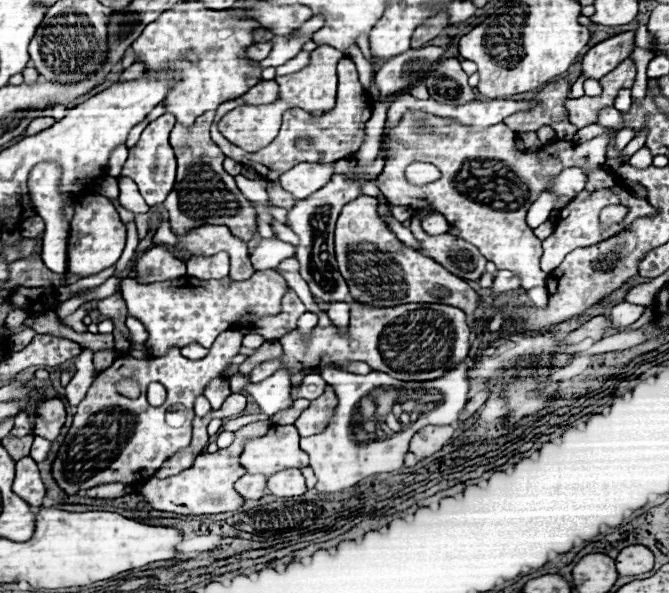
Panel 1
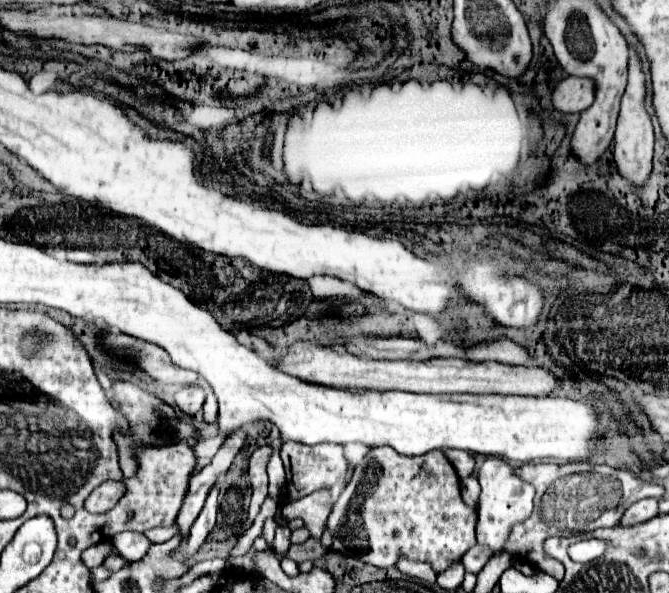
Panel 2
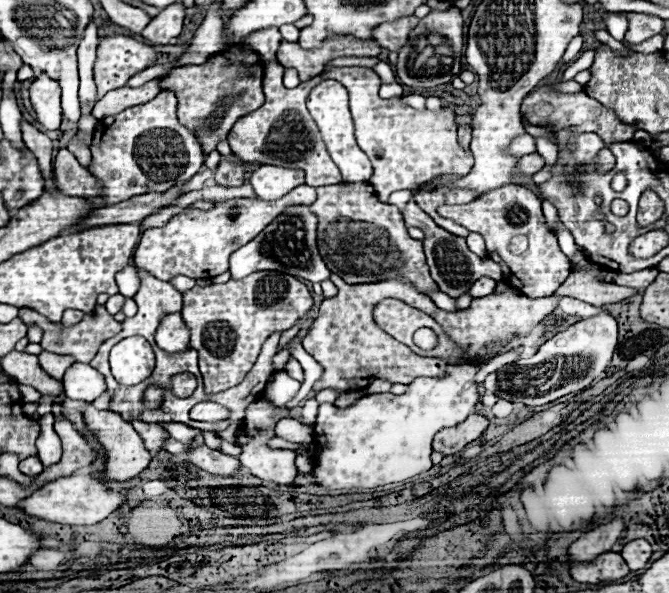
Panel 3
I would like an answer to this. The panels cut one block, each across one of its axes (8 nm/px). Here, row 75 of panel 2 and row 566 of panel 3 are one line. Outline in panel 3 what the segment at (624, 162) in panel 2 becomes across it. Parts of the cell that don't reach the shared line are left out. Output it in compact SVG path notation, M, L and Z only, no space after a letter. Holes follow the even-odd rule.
M638 538L638 540L632 540L624 546L622 550L622 556L624 560L628 562L630 570L640 570L646 566L646 562L650 560L652 556L652 546L644 540L644 538Z

